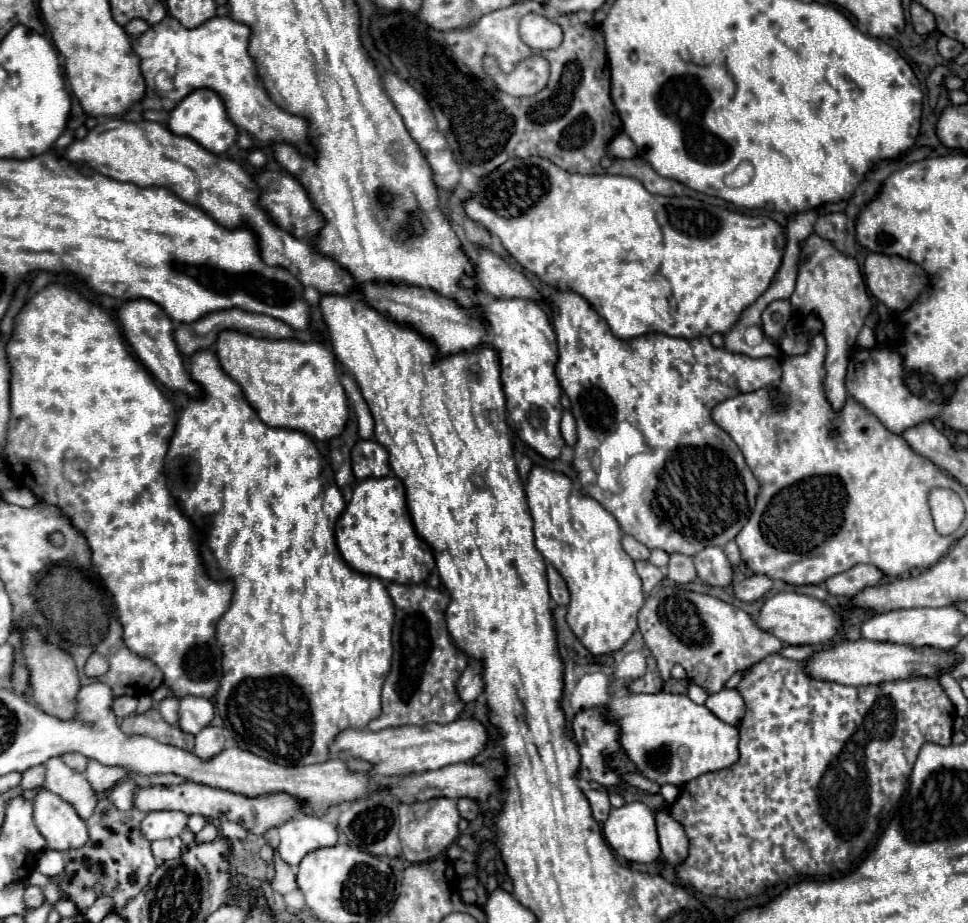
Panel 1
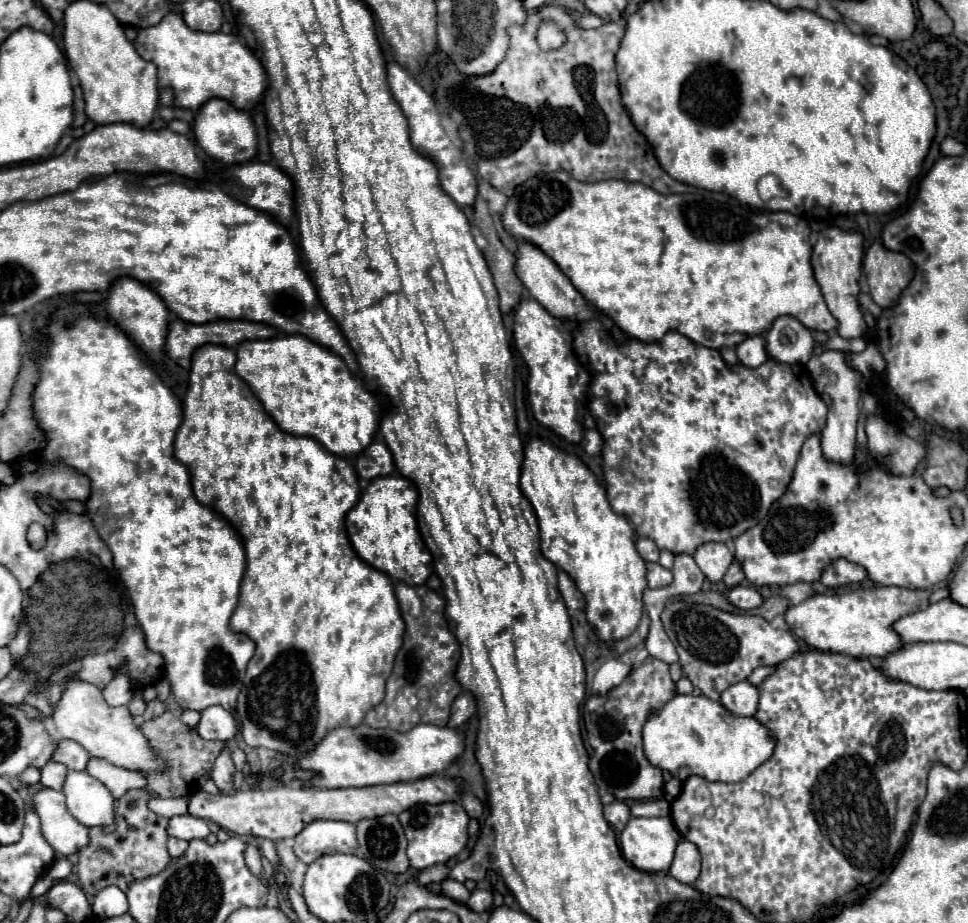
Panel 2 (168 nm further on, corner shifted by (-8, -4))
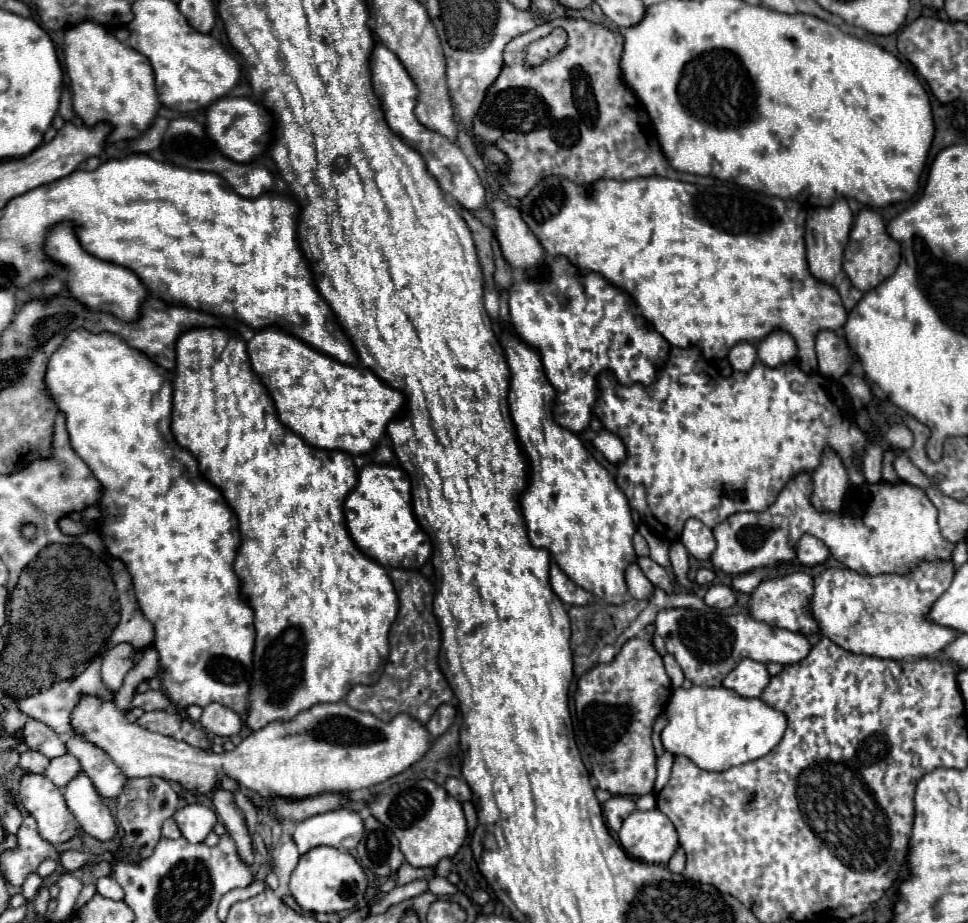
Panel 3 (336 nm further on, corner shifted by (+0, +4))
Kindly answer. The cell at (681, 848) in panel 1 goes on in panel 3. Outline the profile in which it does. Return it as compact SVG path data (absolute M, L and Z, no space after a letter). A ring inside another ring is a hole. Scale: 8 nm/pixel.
M678 846L678 850L674 852L674 856L670 858L670 862L666 864L666 868L670 870L670 872L684 872L684 866L686 866L686 854L684 854L684 848L682 846Z

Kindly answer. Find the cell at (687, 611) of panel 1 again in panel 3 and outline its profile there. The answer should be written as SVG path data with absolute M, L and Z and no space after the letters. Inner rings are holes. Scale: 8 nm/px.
M666 608L658 612L654 624L656 634L664 638L666 650L676 658L684 676L698 686L720 686L724 676L728 676L744 658L756 662L794 664L810 652L810 644L802 634L770 626L750 614L722 616L692 608Z

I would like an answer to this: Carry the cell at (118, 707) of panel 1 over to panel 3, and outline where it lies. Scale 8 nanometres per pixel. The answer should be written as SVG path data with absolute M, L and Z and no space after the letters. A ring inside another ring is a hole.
M148 690L144 694L134 694L130 708L136 708L136 706L140 706L146 712L148 710L166 710L170 706L170 700L158 690Z

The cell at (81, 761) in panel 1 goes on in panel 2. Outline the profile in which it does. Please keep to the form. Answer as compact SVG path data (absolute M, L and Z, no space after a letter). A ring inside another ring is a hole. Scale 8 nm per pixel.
M60 740L56 752L52 754L52 760L66 764L70 770L84 770L90 760L90 754L84 752L84 748L80 748L80 744L72 740Z

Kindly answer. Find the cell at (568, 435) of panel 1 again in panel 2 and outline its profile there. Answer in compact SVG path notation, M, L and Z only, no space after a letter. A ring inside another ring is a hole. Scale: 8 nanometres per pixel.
M586 430L586 452L590 454L590 456L596 456L596 454L600 454L602 452L602 448L604 448L604 438L602 438L602 434L598 432L598 430Z

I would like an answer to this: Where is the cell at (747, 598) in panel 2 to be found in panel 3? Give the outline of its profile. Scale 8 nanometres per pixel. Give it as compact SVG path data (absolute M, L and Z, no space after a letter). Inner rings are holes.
M714 584L708 588L704 602L708 606L714 608L730 608L736 602L736 592L732 586L724 586L724 584Z

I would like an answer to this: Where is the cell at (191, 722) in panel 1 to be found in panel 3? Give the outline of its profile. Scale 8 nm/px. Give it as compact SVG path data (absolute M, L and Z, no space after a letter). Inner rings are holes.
M212 702L212 704L208 704L208 706L202 710L200 724L202 724L208 732L212 732L212 734L216 734L216 736L224 736L224 738L228 738L228 736L232 736L232 734L238 734L240 728L242 728L240 716L238 716L234 710L224 708L224 706L218 704L218 702Z

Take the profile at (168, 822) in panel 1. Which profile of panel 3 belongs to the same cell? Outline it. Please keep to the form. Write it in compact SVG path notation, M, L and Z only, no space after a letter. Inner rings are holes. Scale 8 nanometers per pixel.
M188 804L174 812L172 816L182 832L182 836L188 842L202 842L208 832L212 832L212 826L216 824L216 814L212 808L204 804Z

